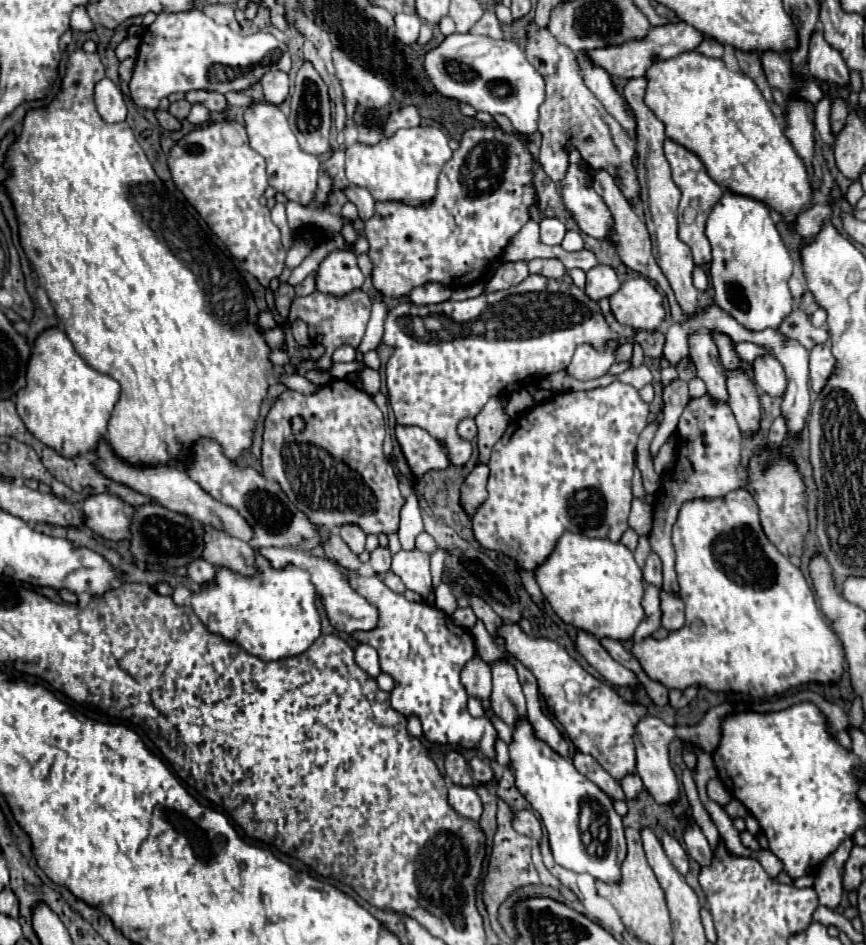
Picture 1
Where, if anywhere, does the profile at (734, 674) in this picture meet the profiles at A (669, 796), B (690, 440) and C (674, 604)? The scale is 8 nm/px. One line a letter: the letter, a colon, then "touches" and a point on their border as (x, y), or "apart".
A: apart
B: touches (675, 522)
C: touches (684, 615)

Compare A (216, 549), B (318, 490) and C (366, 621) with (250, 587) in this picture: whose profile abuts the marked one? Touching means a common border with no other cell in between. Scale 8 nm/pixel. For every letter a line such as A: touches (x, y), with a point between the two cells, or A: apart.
A: touches (240, 573)
B: apart
C: touches (291, 565)

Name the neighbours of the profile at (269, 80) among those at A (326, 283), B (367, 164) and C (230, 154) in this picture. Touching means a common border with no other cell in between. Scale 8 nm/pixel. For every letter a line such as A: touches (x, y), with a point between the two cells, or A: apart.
A: apart
B: apart
C: apart

